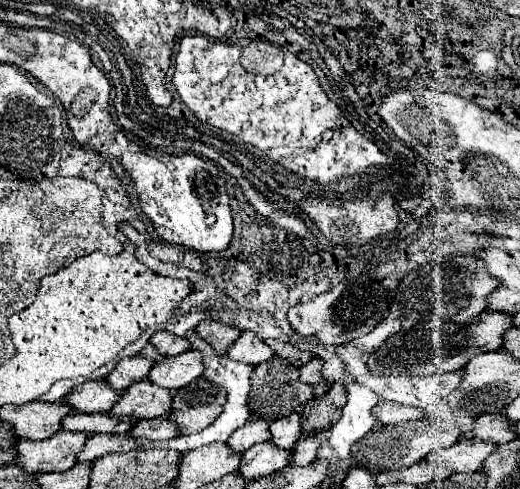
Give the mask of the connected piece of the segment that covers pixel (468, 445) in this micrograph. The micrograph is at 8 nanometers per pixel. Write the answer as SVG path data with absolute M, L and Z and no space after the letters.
M466 437L462 441L458 441L456 445L444 449L440 455L436 455L436 459L440 463L444 463L446 469L450 469L452 473L474 473L474 471L482 469L484 459L494 449L496 449L494 443Z

